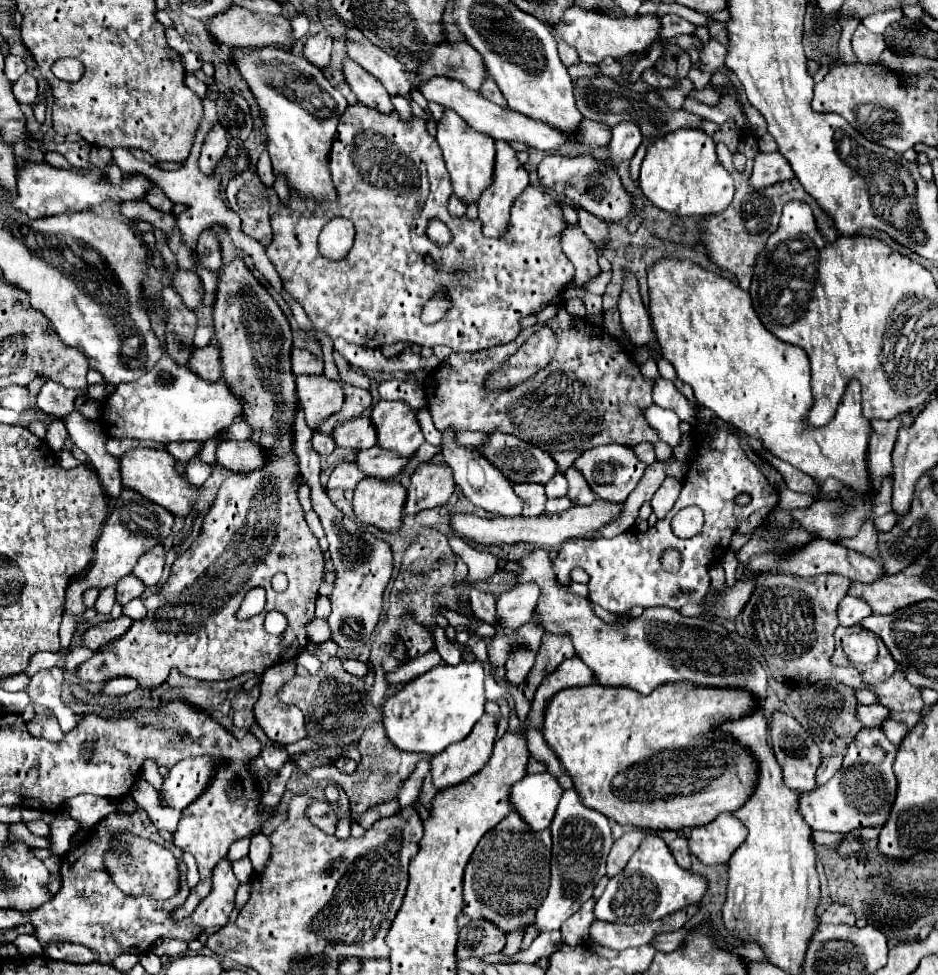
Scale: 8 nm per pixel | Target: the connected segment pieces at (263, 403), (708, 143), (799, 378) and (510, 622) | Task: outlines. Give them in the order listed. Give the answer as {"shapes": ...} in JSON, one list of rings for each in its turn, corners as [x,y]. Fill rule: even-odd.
{"shapes":[[[[236,258],[234,262],[226,264],[224,270],[222,270],[222,276],[220,276],[220,280],[218,280],[216,304],[214,304],[214,308],[212,308],[212,320],[214,320],[212,326],[214,326],[214,334],[216,334],[214,338],[216,338],[216,342],[218,342],[220,356],[222,356],[222,376],[226,376],[226,380],[230,382],[230,388],[232,388],[238,396],[244,398],[244,420],[246,420],[250,426],[254,426],[254,430],[256,430],[250,440],[254,440],[254,442],[258,442],[260,446],[268,448],[268,450],[272,452],[272,454],[270,454],[270,460],[272,460],[272,462],[268,462],[268,466],[266,466],[264,470],[256,470],[256,472],[250,472],[250,474],[228,476],[228,478],[222,482],[222,486],[220,486],[220,490],[218,490],[218,494],[216,494],[214,506],[208,510],[208,514],[206,514],[206,518],[204,518],[202,534],[196,538],[196,542],[190,546],[190,550],[188,550],[186,554],[182,554],[180,558],[176,558],[176,562],[174,562],[174,566],[172,566],[172,572],[170,572],[170,578],[166,580],[166,584],[164,584],[156,594],[152,594],[152,596],[148,596],[148,598],[144,600],[144,604],[146,604],[146,608],[148,608],[146,618],[142,618],[142,620],[138,620],[138,622],[132,622],[130,630],[128,630],[122,638],[118,638],[116,642],[110,642],[110,646],[102,648],[94,658],[90,658],[90,660],[86,660],[86,662],[82,662],[82,664],[78,666],[78,676],[80,676],[80,680],[84,680],[84,682],[86,682],[86,680],[90,680],[90,682],[102,682],[102,680],[118,678],[118,676],[130,676],[130,678],[134,678],[134,680],[138,682],[140,688],[150,688],[150,686],[162,684],[162,682],[166,680],[166,676],[170,674],[172,668],[178,668],[184,676],[190,676],[190,678],[196,678],[196,680],[218,682],[218,680],[230,680],[230,678],[234,678],[234,676],[238,676],[238,674],[244,674],[244,672],[254,672],[254,674],[258,674],[258,672],[262,672],[264,668],[268,668],[270,664],[274,664],[274,662],[278,662],[278,660],[296,658],[296,656],[300,654],[298,650],[306,646],[306,644],[298,644],[298,640],[304,638],[304,632],[306,632],[304,626],[314,618],[314,602],[316,602],[316,598],[318,598],[318,586],[320,586],[322,576],[324,576],[324,558],[322,558],[322,550],[320,550],[320,546],[318,546],[318,540],[312,536],[308,524],[304,522],[304,512],[302,512],[302,506],[300,506],[298,496],[296,496],[298,484],[294,482],[294,478],[300,474],[300,470],[298,470],[298,462],[296,462],[296,456],[294,456],[294,450],[292,450],[292,430],[290,430],[290,426],[292,426],[292,416],[294,416],[294,408],[296,408],[294,376],[290,374],[290,350],[292,350],[290,324],[288,324],[286,316],[282,314],[280,306],[276,304],[276,300],[268,294],[266,286],[262,286],[262,284],[254,278],[254,274],[248,270],[248,266],[242,262],[242,258]],[[276,572],[284,572],[284,574],[288,576],[290,586],[288,586],[284,592],[274,592],[272,586],[270,586],[270,580],[272,580],[272,576],[274,576]],[[254,586],[262,586],[262,588],[268,592],[266,608],[264,608],[264,612],[252,616],[250,620],[238,622],[238,620],[236,620],[236,610],[238,610],[238,606],[242,604],[244,594],[246,594],[250,588],[254,588]],[[270,610],[278,610],[278,612],[282,612],[282,614],[288,618],[288,628],[286,628],[286,632],[284,632],[282,636],[270,636],[270,634],[266,634],[266,630],[264,630],[264,626],[262,626],[262,624],[264,624],[264,616],[266,616],[266,612],[270,612]]],[[[680,128],[656,138],[640,168],[640,190],[658,208],[678,216],[710,216],[726,210],[734,196],[732,176],[718,164],[714,140],[694,128]]],[[[668,258],[660,260],[648,270],[648,286],[650,316],[660,350],[664,358],[674,366],[678,378],[692,386],[696,402],[700,406],[712,410],[720,420],[728,422],[730,426],[736,426],[746,436],[758,438],[764,450],[772,452],[780,460],[790,462],[814,480],[826,482],[826,478],[836,478],[846,488],[868,496],[876,516],[892,512],[892,476],[886,476],[878,490],[870,486],[872,480],[868,470],[868,440],[872,434],[872,426],[862,416],[858,380],[848,382],[846,392],[838,404],[836,416],[828,424],[808,426],[806,416],[812,410],[814,398],[810,390],[810,366],[806,366],[806,354],[802,348],[774,338],[774,334],[770,334],[762,326],[760,318],[750,306],[750,296],[746,290],[740,290],[728,278],[702,270],[698,264],[692,264],[688,260],[676,262]]],[[[536,582],[520,584],[498,596],[498,624],[504,630],[516,630],[532,618],[542,590]]]]}

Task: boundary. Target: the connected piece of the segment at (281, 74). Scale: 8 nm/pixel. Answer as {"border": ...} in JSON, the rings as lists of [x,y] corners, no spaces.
{"border":[[[230,48],[230,62],[248,84],[260,108],[266,148],[276,172],[284,172],[288,186],[304,196],[334,198],[324,160],[344,112],[346,98],[306,58],[280,48]]]}

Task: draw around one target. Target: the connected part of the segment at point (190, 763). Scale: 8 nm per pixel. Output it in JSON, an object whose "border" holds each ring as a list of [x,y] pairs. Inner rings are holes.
{"border":[[[190,758],[174,764],[164,776],[160,790],[164,806],[184,810],[210,782],[210,770],[214,770],[212,758]]]}

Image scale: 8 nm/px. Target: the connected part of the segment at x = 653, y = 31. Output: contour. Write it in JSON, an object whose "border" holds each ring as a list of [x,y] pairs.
{"border":[[[574,6],[574,8],[568,8],[566,14],[562,16],[562,20],[558,24],[550,26],[550,30],[556,38],[562,38],[570,46],[574,46],[578,50],[582,62],[598,64],[606,56],[620,60],[626,54],[648,50],[654,42],[660,40],[662,22],[656,14],[646,14],[646,16],[638,16],[638,18],[626,16],[622,20],[616,20],[612,16],[600,16],[598,12]]]}

